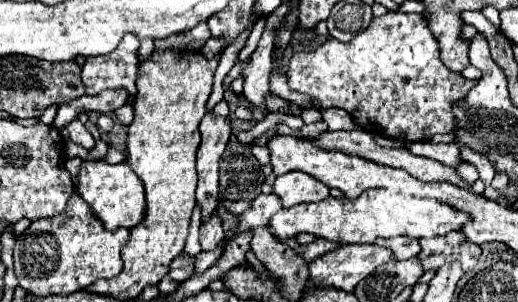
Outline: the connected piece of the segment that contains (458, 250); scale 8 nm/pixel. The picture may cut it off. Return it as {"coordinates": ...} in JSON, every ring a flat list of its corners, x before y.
{"coordinates":[[461,231,447,233,443,237,433,237,433,239,421,239,421,263,423,269,439,269,449,263,461,263,463,271,469,273,479,257,481,257,481,247,467,241]]}

